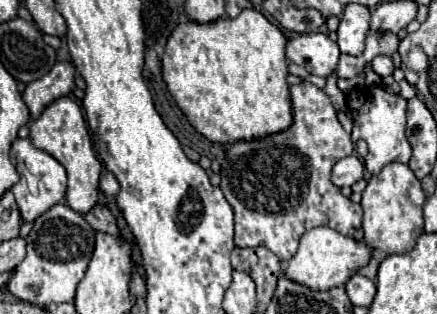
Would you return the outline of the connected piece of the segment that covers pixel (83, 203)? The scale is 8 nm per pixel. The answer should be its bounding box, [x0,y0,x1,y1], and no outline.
[30,96,102,214]

